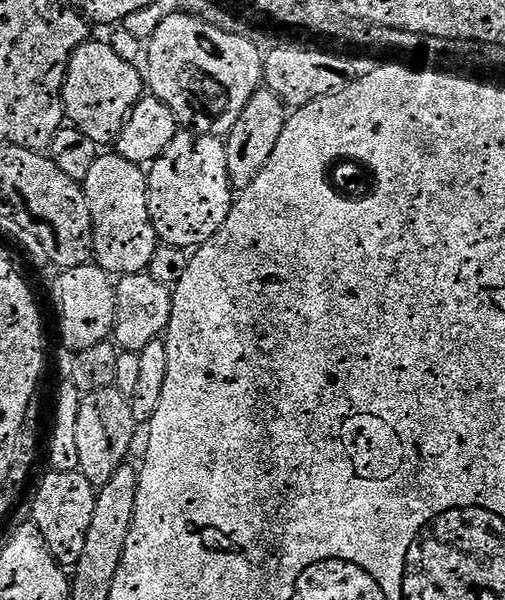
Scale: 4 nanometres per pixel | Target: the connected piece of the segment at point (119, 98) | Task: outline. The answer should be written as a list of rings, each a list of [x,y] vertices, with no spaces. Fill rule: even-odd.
[[[87,42],[72,54],[66,84],[62,88],[65,115],[73,127],[79,128],[99,146],[113,141],[122,131],[130,109],[144,95],[144,76],[137,72],[120,53],[106,44]]]

